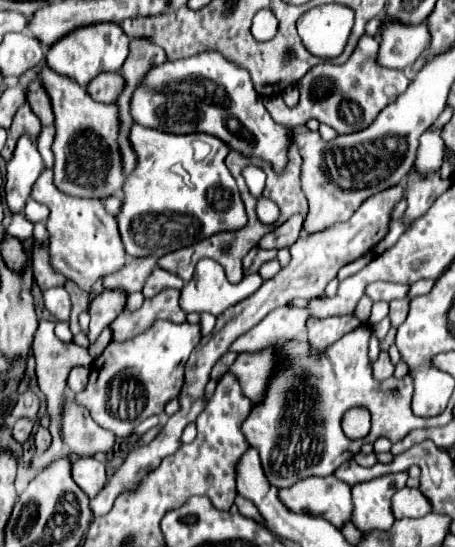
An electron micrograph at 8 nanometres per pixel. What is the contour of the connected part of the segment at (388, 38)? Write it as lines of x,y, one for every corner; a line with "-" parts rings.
384,19
380,39
382,39
382,45
376,59
380,67
404,69
428,51
432,35
426,23
402,25
398,21

